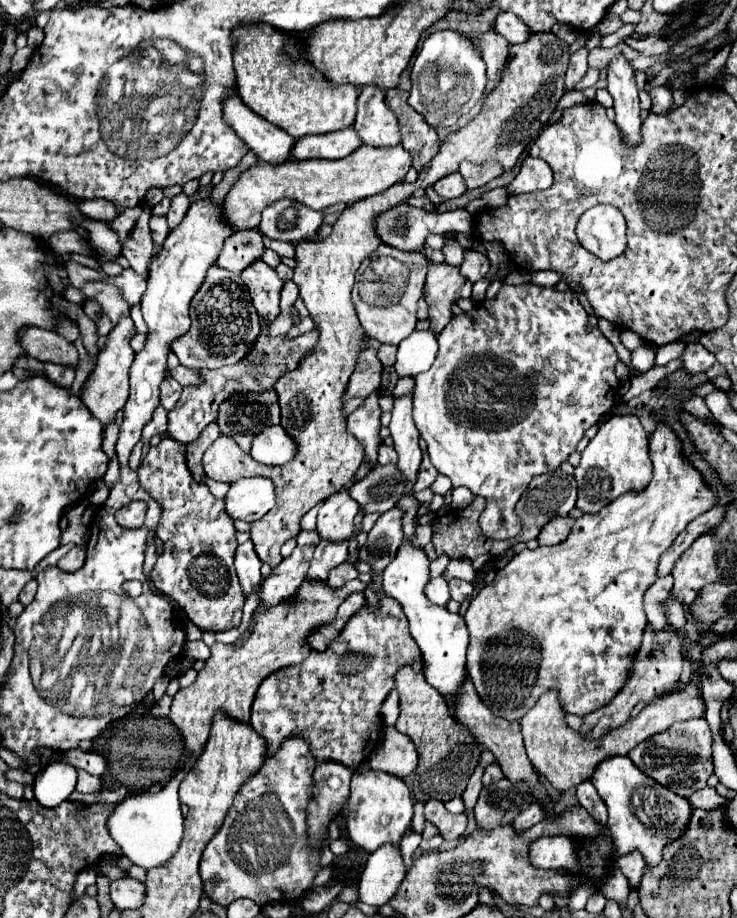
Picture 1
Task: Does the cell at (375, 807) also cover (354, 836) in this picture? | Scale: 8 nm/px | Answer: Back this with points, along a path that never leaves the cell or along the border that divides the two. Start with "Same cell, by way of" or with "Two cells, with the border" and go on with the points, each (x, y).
Same cell, by way of (368, 822)

